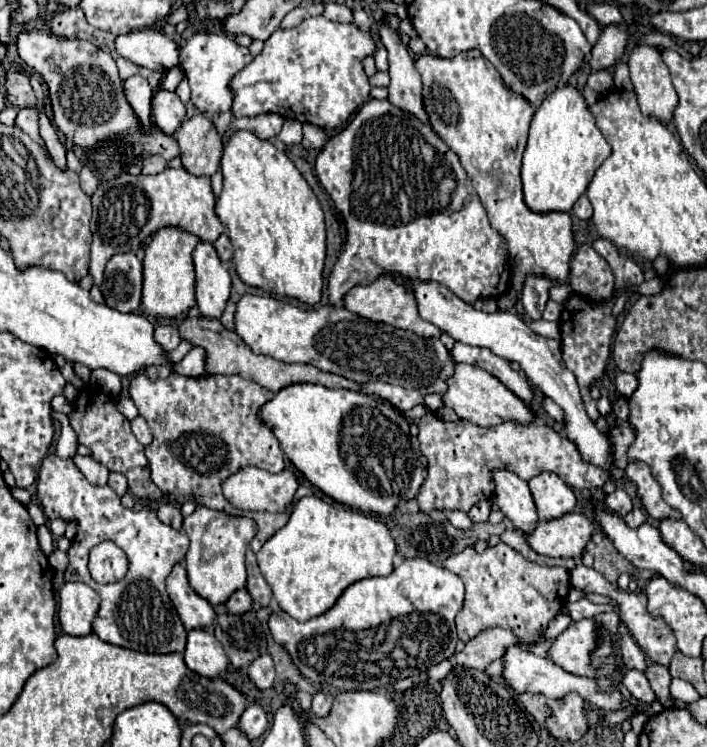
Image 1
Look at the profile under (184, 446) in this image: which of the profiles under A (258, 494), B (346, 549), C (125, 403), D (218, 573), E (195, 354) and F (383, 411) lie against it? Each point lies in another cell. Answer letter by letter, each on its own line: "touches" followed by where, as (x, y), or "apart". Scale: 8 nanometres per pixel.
A: touches (250, 509)
B: touches (257, 561)
C: touches (134, 403)
D: touches (249, 543)
E: touches (188, 376)
F: touches (272, 430)

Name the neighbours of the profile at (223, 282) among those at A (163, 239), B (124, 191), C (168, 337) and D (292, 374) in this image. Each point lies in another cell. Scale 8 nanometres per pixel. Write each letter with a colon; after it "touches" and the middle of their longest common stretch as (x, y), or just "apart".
A: touches (194, 272)
B: touches (206, 241)
C: apart
D: touches (209, 317)

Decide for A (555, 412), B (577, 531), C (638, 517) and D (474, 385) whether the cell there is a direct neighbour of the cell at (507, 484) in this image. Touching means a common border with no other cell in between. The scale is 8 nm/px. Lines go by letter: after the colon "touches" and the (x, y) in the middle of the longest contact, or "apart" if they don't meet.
A: apart
B: touches (534, 529)
C: apart
D: apart

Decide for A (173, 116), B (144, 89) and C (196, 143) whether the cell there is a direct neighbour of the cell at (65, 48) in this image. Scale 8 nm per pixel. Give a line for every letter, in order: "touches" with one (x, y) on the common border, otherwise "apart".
A: touches (163, 132)
B: touches (133, 110)
C: touches (177, 145)

